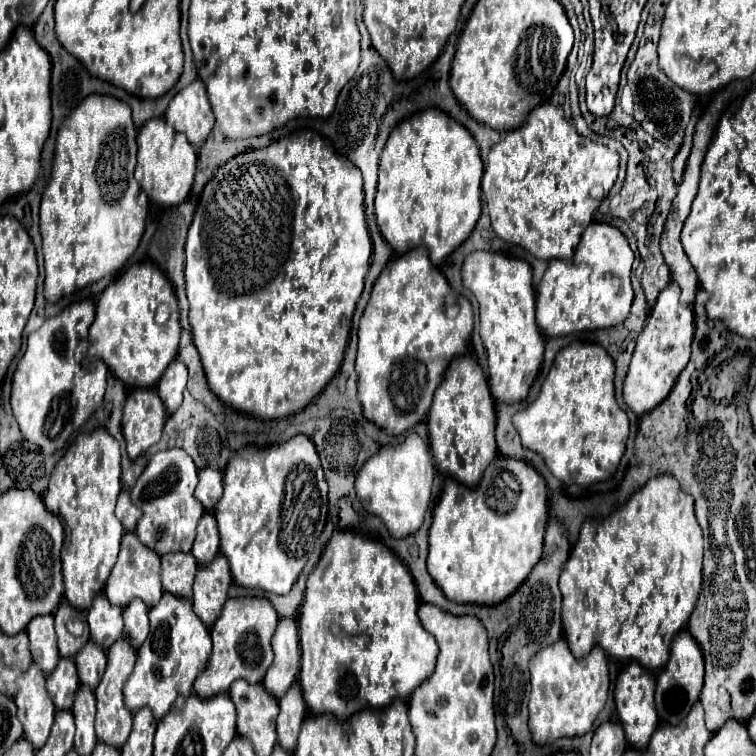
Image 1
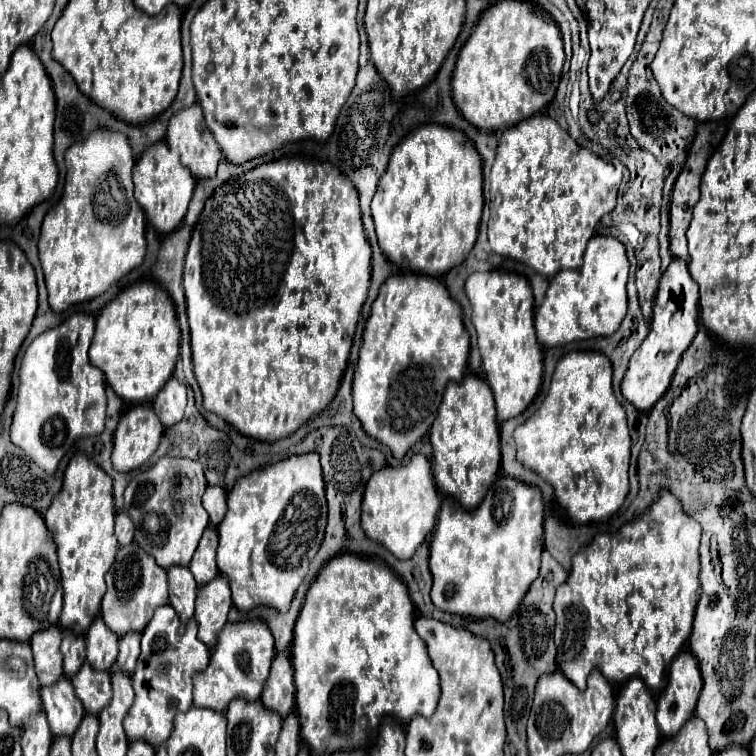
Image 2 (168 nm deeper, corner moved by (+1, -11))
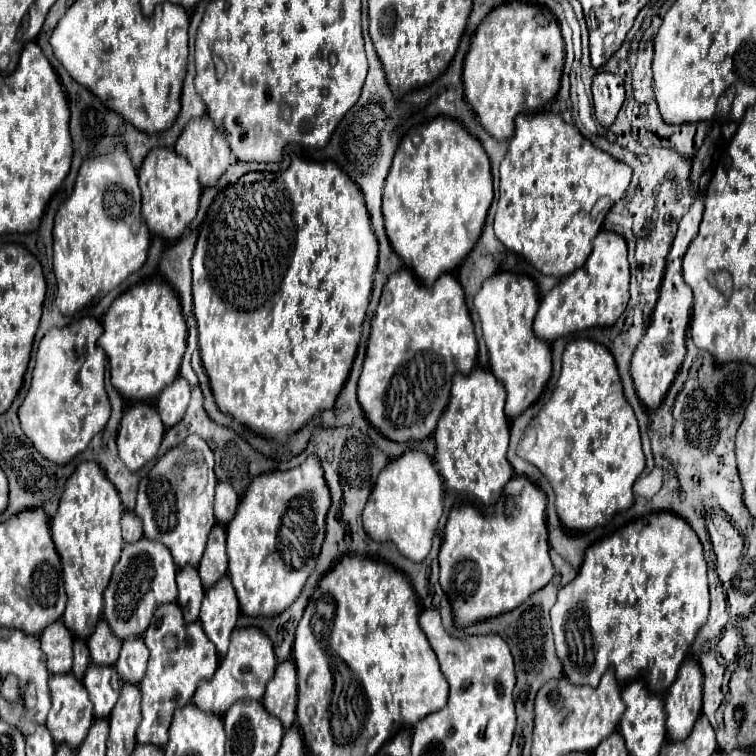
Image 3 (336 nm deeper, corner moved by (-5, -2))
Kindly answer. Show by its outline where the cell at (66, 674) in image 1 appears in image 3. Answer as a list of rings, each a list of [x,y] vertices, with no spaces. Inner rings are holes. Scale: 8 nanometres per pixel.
[[[71,672],[51,676],[49,692],[53,702],[47,716],[49,732],[53,734],[55,744],[67,744],[75,750],[81,744],[81,738],[85,738],[85,730],[93,724],[93,704],[89,694],[83,682]]]

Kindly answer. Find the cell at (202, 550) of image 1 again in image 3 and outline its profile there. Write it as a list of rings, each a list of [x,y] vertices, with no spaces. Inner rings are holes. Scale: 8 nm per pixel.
[[[215,524],[209,540],[207,540],[207,548],[203,552],[201,564],[199,564],[199,576],[205,588],[213,586],[213,582],[217,582],[217,578],[223,578],[227,574],[227,554],[225,554],[225,526],[223,524]]]

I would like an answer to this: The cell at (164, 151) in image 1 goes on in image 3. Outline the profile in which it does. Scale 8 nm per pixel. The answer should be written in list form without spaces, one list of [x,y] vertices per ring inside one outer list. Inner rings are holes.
[[[153,148],[139,168],[139,186],[143,192],[143,214],[149,230],[165,240],[177,240],[197,216],[201,198],[197,170],[193,170],[193,166],[189,166],[189,162],[173,148]]]

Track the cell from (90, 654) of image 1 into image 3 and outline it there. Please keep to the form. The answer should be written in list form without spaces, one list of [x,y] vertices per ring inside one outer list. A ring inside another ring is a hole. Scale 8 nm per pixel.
[[[89,664],[83,676],[83,686],[91,696],[95,718],[107,718],[119,698],[119,688],[121,688],[121,678],[115,666]]]

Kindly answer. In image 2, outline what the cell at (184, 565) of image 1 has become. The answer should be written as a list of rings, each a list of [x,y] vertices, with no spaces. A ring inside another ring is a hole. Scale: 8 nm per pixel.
[[[173,565],[167,569],[167,573],[169,573],[169,603],[177,611],[181,623],[187,623],[195,611],[197,583],[189,567]]]

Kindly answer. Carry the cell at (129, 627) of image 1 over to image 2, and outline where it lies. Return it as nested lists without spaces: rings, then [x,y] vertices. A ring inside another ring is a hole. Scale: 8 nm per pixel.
[[[129,633],[121,639],[119,643],[119,655],[115,661],[115,667],[127,675],[133,675],[137,657],[139,657],[139,643],[141,643],[141,633]]]

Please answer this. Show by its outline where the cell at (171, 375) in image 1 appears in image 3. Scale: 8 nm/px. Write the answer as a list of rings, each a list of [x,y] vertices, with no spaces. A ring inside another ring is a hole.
[[[177,376],[175,382],[169,384],[161,392],[161,396],[157,400],[157,410],[159,410],[159,416],[167,428],[171,428],[173,424],[177,424],[183,418],[187,404],[189,404],[189,396],[191,396],[189,382],[181,376]]]

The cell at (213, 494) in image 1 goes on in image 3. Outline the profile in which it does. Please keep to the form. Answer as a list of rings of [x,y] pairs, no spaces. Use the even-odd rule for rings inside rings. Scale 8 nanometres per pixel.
[[[217,482],[217,488],[215,488],[215,518],[219,524],[227,524],[235,510],[237,510],[237,504],[239,504],[239,496],[235,492],[233,486],[229,486],[229,482]]]

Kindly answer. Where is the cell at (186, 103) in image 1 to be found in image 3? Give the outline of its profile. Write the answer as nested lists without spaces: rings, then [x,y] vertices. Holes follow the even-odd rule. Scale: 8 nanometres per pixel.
[[[207,114],[187,122],[187,126],[183,128],[183,132],[177,138],[175,152],[185,156],[189,160],[189,164],[199,172],[201,186],[213,186],[213,182],[217,182],[217,178],[221,178],[221,174],[231,164],[231,148],[229,148],[225,136],[215,128],[215,124],[209,120]]]

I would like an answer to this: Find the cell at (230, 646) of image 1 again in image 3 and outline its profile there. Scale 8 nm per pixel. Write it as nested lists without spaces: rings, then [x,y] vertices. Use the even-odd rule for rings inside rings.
[[[237,628],[231,634],[231,644],[227,654],[219,660],[219,668],[209,680],[201,680],[193,704],[205,712],[225,714],[229,706],[237,700],[261,700],[267,682],[273,678],[277,668],[277,656],[273,654],[273,644],[261,628]]]

